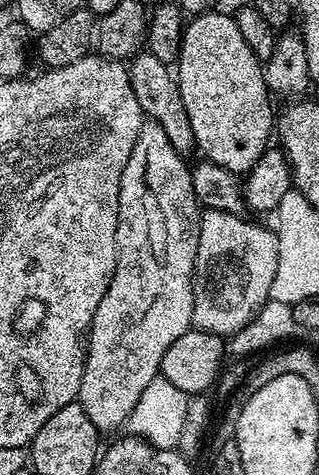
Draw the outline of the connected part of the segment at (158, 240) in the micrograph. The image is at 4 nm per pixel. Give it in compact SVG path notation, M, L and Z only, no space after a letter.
M152 120L142 121L141 131L135 140L135 148L131 148L131 156L127 160L127 164L123 168L123 176L119 180L119 220L117 221L117 231L115 232L115 244L117 245L115 272L113 273L111 284L103 296L103 300L99 300L99 308L95 308L93 322L89 325L87 331L85 371L77 393L77 401L81 403L83 412L87 412L91 424L95 424L98 432L105 432L105 418L111 412L109 390L133 390L132 392L139 392L143 388L147 388L147 384L151 384L151 380L158 377L161 361L163 360L163 352L167 352L167 348L171 348L171 344L175 344L175 340L179 340L179 336L183 336L192 327L193 268L197 260L197 249L199 248L199 224L201 223L202 209L201 203L198 202L195 196L195 188L191 184L190 163L179 152L175 152L175 147L171 144L171 140L167 140L167 132L163 132L163 128L159 128L157 122Z

